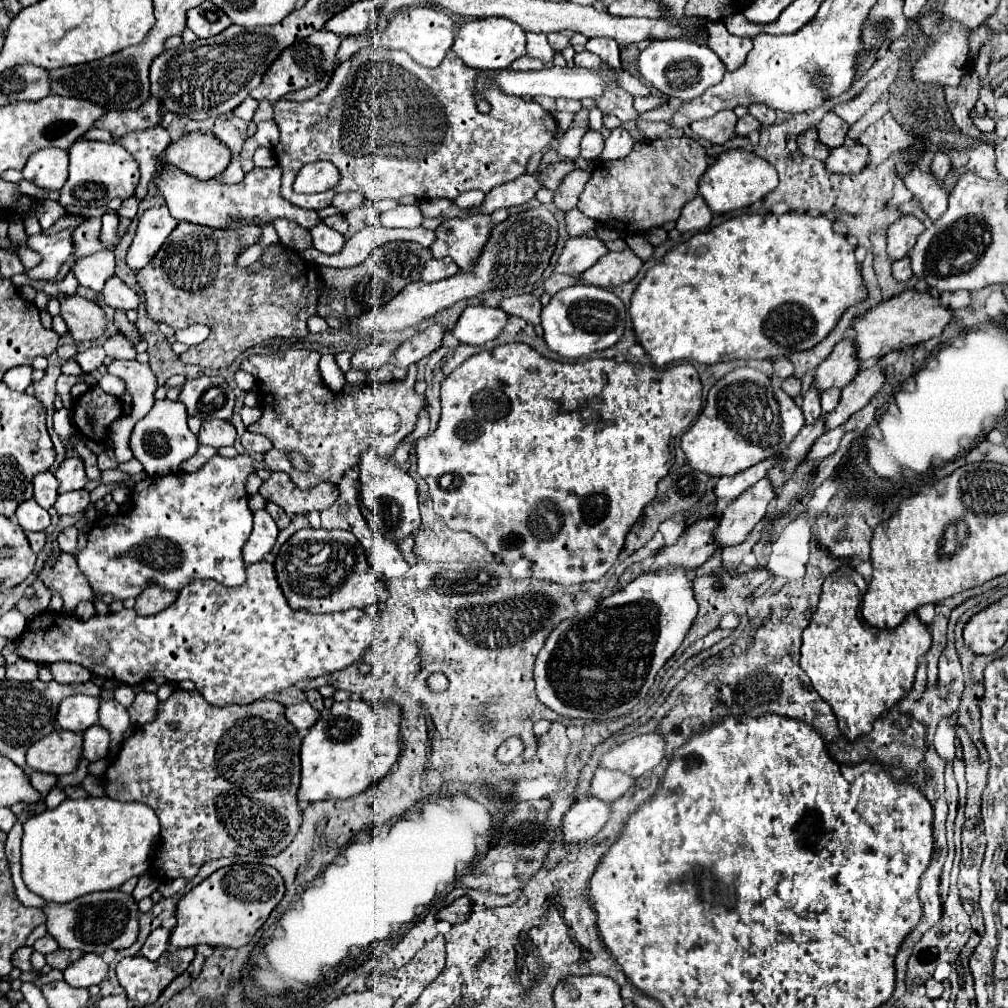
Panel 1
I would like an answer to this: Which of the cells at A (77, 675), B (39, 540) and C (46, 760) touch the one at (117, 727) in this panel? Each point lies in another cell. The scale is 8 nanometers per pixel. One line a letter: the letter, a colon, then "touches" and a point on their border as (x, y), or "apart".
A: apart
B: apart
C: apart

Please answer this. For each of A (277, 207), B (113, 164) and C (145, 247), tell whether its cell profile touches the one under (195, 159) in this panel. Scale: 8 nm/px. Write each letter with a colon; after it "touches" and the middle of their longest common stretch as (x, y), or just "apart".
A: touches (186, 172)
B: apart
C: apart

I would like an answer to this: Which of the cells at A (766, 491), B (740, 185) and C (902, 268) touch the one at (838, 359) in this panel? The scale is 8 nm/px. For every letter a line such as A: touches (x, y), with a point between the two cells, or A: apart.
A: apart
B: apart
C: apart

